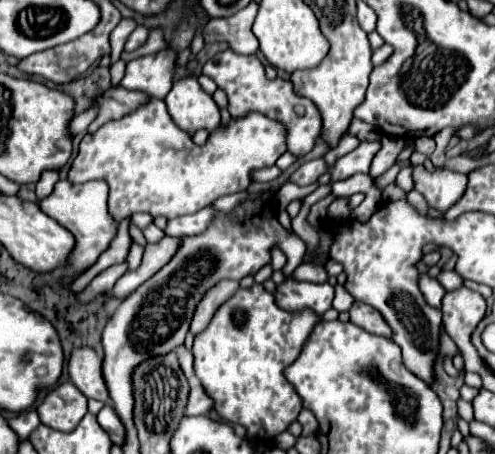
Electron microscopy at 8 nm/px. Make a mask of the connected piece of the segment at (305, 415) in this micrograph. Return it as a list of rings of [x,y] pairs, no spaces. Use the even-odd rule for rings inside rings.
[[[302,409],[302,411],[300,411],[300,415],[298,415],[298,421],[300,421],[300,423],[302,423],[302,427],[304,427],[304,431],[302,431],[302,435],[304,435],[304,437],[308,437],[308,435],[314,435],[314,433],[316,433],[316,429],[318,429],[318,421],[316,421],[316,417],[314,417],[314,413],[312,413],[312,411]]]

